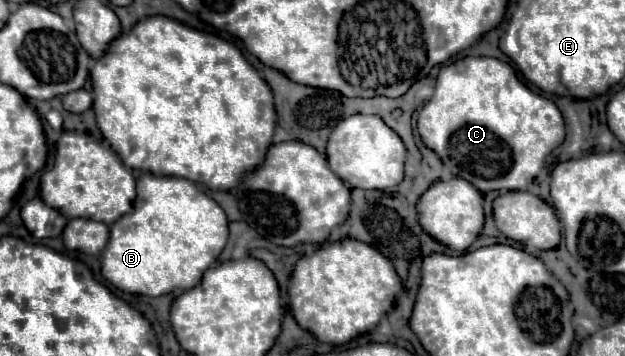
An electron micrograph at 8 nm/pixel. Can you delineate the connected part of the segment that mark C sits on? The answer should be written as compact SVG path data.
M468 56L454 64L442 66L434 96L418 114L418 134L440 160L480 192L488 190L526 190L538 176L546 156L564 142L564 120L556 104L524 86L510 64L486 56Z

